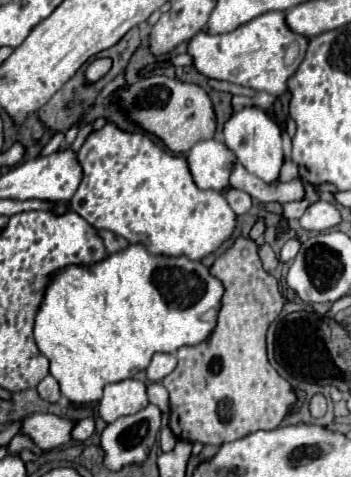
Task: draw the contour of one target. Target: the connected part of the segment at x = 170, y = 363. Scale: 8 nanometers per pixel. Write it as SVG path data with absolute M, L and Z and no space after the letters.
M156 354L146 368L146 376L150 382L164 380L176 368L176 354Z

